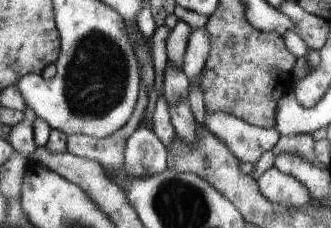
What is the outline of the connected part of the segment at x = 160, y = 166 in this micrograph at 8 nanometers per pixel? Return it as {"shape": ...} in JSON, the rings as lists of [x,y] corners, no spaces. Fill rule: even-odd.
{"shape":[[[144,117],[125,143],[125,161],[128,176],[162,173],[168,167],[168,149],[146,125]]]}

